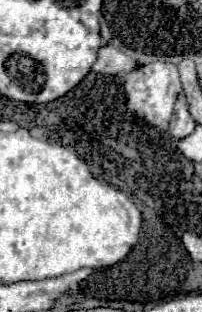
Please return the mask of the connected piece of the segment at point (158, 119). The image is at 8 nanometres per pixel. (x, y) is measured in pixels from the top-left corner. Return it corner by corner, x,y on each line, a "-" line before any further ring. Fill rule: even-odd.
168,61
140,65
140,67
132,69
132,73
126,73
126,77
124,77
124,95
126,95
128,111
160,131
168,131
174,110
174,101
180,91
182,91
182,85
180,85
178,67

